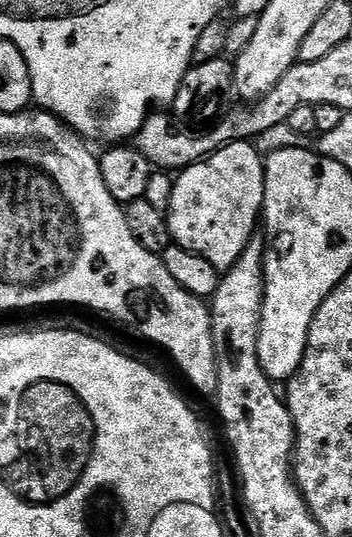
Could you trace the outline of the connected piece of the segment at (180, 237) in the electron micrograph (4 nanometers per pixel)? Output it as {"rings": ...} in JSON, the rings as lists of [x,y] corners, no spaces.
{"rings":[[[232,141],[204,160],[195,161],[188,168],[179,170],[172,186],[172,198],[166,216],[173,242],[186,251],[194,251],[194,255],[202,255],[202,259],[210,259],[210,263],[214,263],[214,267],[221,271],[238,263],[238,255],[246,251],[246,243],[250,243],[252,234],[257,232],[262,217],[266,161],[254,146],[252,141]]]}

